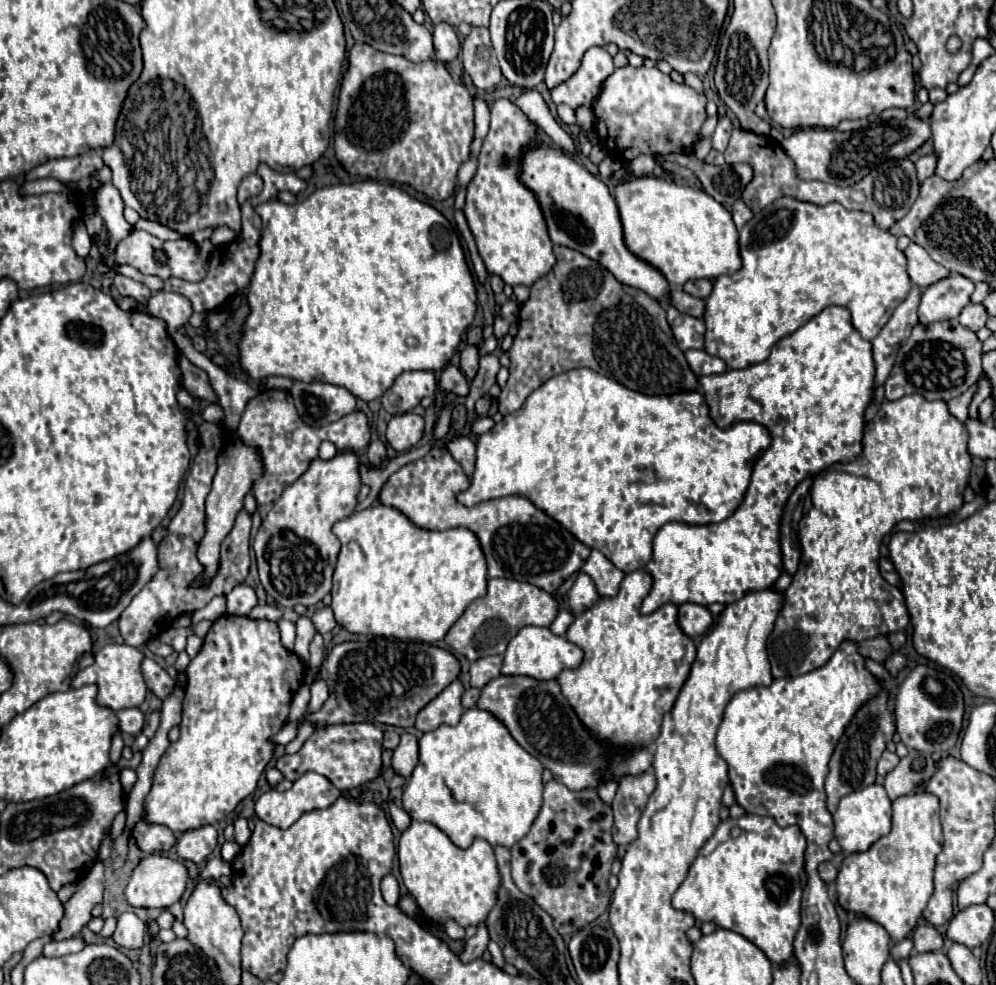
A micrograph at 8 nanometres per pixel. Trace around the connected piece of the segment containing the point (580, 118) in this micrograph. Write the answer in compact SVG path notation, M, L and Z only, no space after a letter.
M577 107L577 109L575 109L575 115L577 115L577 125L579 125L581 129L585 129L585 131L591 131L591 129L593 129L593 119L595 119L595 115L593 115L593 111L591 111L589 107Z

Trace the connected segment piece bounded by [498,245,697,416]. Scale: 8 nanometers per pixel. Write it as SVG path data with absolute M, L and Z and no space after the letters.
M555 245L553 251L557 257L555 267L531 285L531 297L519 309L519 331L509 349L509 381L498 397L498 411L502 415L517 411L525 399L553 375L581 365L647 395L671 395L697 389L697 377L687 365L683 351L675 345L675 339L663 333L657 321L631 295L623 297L625 287L605 267L569 247Z

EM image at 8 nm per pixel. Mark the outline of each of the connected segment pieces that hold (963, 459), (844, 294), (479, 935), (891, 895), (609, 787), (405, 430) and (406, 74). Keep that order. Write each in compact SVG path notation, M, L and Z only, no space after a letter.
M905 395L905 397L895 399L895 401L885 401L881 405L881 409L877 411L877 415L873 417L873 421L869 421L865 425L863 453L855 461L835 463L829 469L821 471L813 479L813 485L809 491L811 493L811 509L799 523L799 541L801 541L801 549L803 549L801 565L799 565L799 571L795 573L791 585L783 591L783 603L781 603L781 609L777 613L777 619L775 619L775 629L767 639L767 655L769 655L773 677L795 677L795 675L803 675L803 673L809 673L809 671L825 665L829 661L829 657L835 653L835 649L841 645L841 641L845 641L845 639L863 641L863 639L871 637L873 631L877 631L877 617L879 617L879 635L907 629L909 613L907 613L905 599L903 599L901 591L897 587L889 585L879 573L879 567L877 567L879 547L881 547L883 537L903 519L915 521L915 519L923 519L923 517L941 517L941 515L947 515L951 511L959 511L963 507L963 503L965 503L963 493L965 493L965 487L969 485L969 475L971 475L971 455L967 451L967 441L969 441L969 433L965 431L965 423L949 413L947 401L943 401L943 399L929 401L929 399L921 399L921 395Z
M781 197L777 199L775 203L771 203L769 207L765 207L763 211L755 213L755 217L739 231L741 239L739 239L739 245L741 245L741 257L743 257L743 269L733 273L733 275L723 275L719 279L713 281L713 293L709 295L709 299L705 301L707 303L707 311L705 311L705 325L707 325L707 333L705 333L705 351L709 355L715 355L719 359L723 359L727 363L729 369L743 369L747 365L753 365L753 363L761 363L769 357L773 345L791 335L795 329L799 329L801 325L805 325L811 317L819 315L825 307L829 305L841 305L841 307L847 307L851 311L851 319L853 319L853 325L855 329L861 333L861 337L865 339L875 339L879 335L879 331L885 327L885 323L889 321L889 317L893 315L895 307L905 299L905 295L911 291L911 279L909 279L909 273L907 273L907 257L903 251L897 249L897 237L891 235L887 229L881 229L875 225L875 219L873 215L865 213L865 211L847 211L843 205L839 203L829 203L829 205L813 205L813 203L803 203L803 201L797 201L793 197Z
M479 923L479 925L477 925L477 933L475 933L471 939L467 939L465 949L463 949L463 953L459 955L459 959L461 959L463 963L469 963L469 961L477 959L477 955L481 955L481 953L487 949L487 943L489 943L489 931L487 931L485 923Z
M921 791L893 801L891 833L877 839L867 851L847 855L837 875L837 899L843 909L881 923L893 941L911 933L933 893L935 859L943 847L939 823L939 799Z
M607 781L607 783L603 783L603 785L597 789L599 797L601 797L605 803L611 803L611 801L613 801L615 791L617 791L617 783L615 783L615 781Z
M415 413L397 415L387 425L387 445L397 453L409 451L423 437L423 417Z
M355 43L349 51L349 69L343 75L341 81L341 91L339 91L339 105L337 105L337 113L335 113L335 153L339 163L343 165L343 169L353 175L353 177L361 177L361 179L377 179L377 181L393 181L393 183L409 183L411 187L415 187L417 191L425 193L431 199L443 201L449 195L453 195L455 191L455 177L457 177L457 169L461 167L461 163L469 157L469 145L473 141L473 103L471 103L471 95L469 91L461 85L455 83L447 71L447 67L441 61L429 59L423 63L411 63L401 55L389 55L383 51L377 51L375 47L369 47L367 43Z

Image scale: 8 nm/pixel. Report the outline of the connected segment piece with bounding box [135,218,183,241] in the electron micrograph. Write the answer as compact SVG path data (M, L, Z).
M142 218L139 219L139 223L135 225L135 229L145 230L163 241L176 240L183 237L183 235L162 225L158 221L151 221Z

